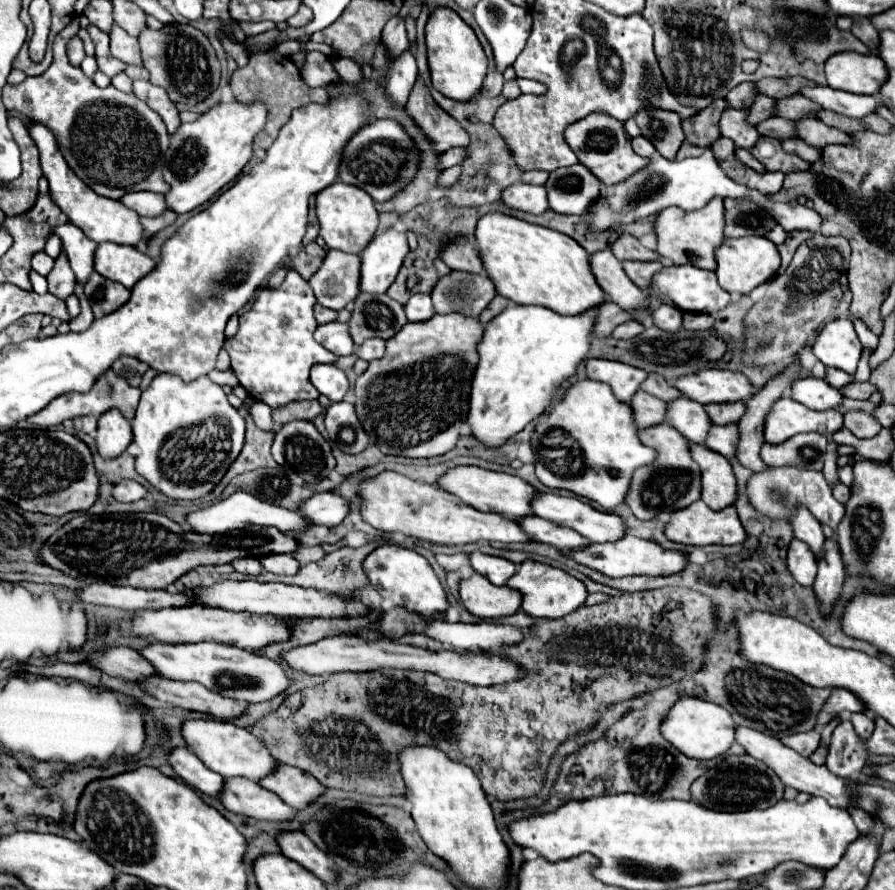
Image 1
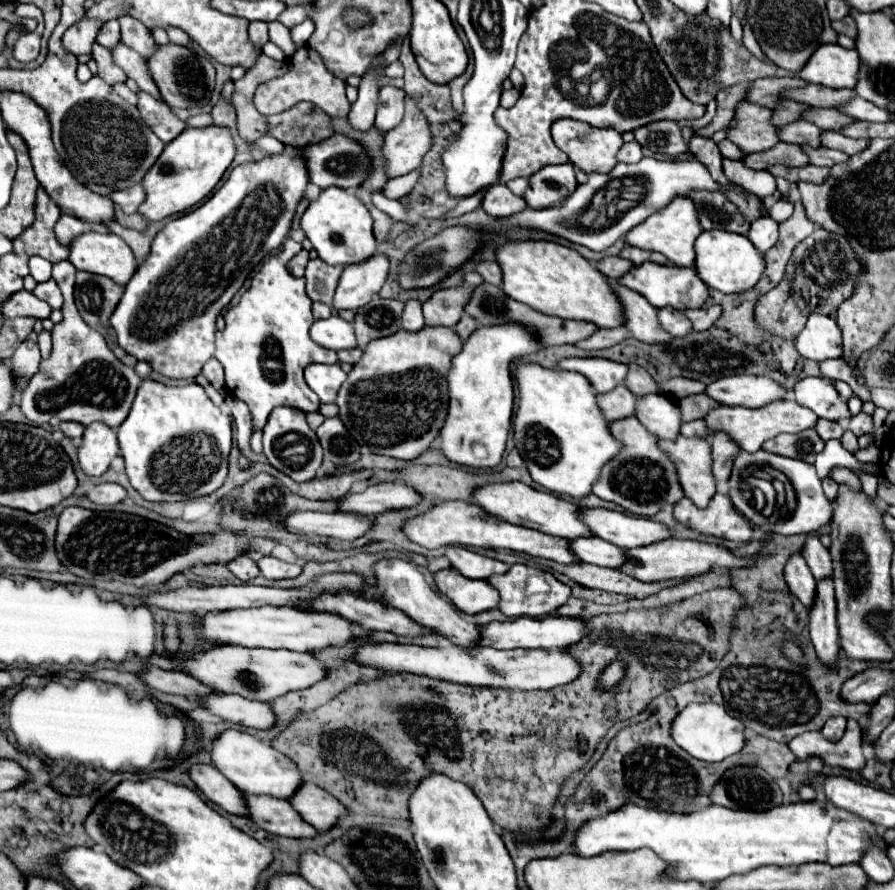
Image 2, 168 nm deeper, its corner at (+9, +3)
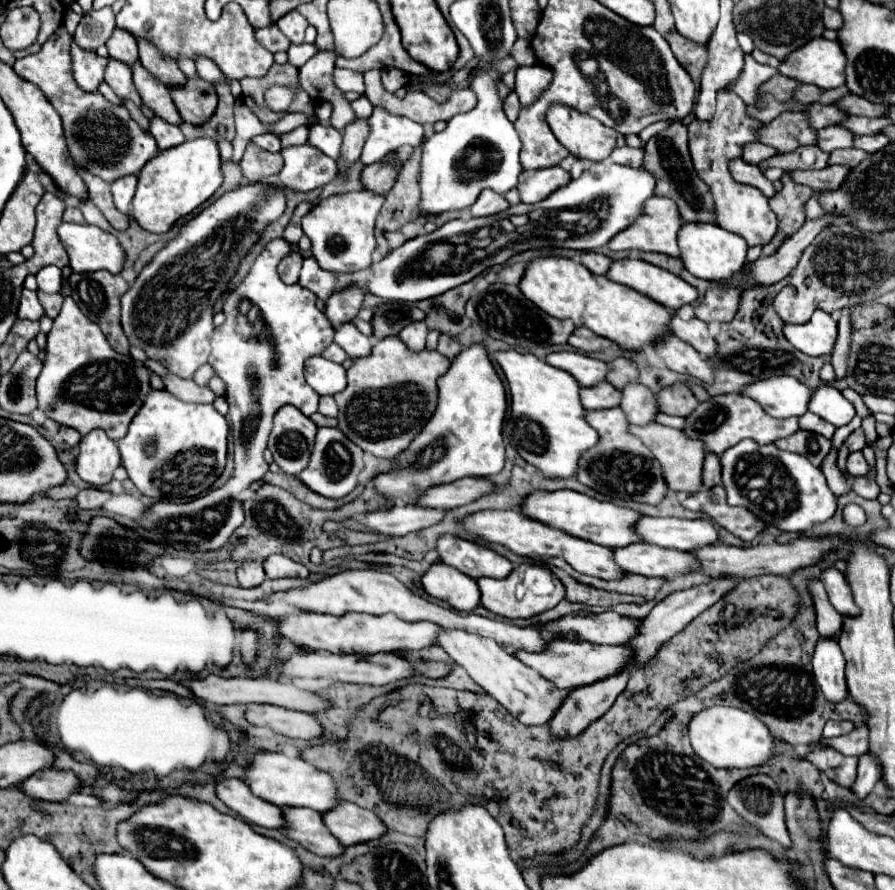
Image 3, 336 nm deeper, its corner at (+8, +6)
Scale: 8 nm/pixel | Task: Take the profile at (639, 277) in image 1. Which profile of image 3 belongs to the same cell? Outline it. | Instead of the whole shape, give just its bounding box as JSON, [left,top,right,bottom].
[581,252,613,274]

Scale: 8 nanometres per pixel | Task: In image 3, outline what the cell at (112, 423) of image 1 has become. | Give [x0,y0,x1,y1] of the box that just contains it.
[77,428,121,488]

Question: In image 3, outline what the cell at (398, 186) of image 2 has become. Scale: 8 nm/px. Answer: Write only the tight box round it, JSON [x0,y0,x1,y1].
[303,190,385,272]

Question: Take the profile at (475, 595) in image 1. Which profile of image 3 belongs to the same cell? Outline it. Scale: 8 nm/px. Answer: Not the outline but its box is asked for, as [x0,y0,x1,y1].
[423,562,481,612]

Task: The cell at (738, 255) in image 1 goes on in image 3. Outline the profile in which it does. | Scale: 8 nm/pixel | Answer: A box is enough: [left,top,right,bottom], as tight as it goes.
[679,224,747,282]

